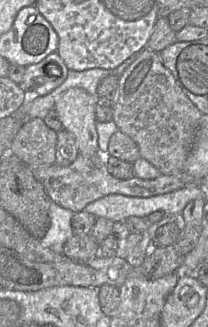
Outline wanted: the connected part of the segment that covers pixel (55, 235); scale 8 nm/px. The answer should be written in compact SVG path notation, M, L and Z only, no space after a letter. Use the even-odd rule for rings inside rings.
M51 200L49 204L50 227L40 240L42 245L56 253L63 254L65 243L74 234L72 228L73 214L72 211Z

